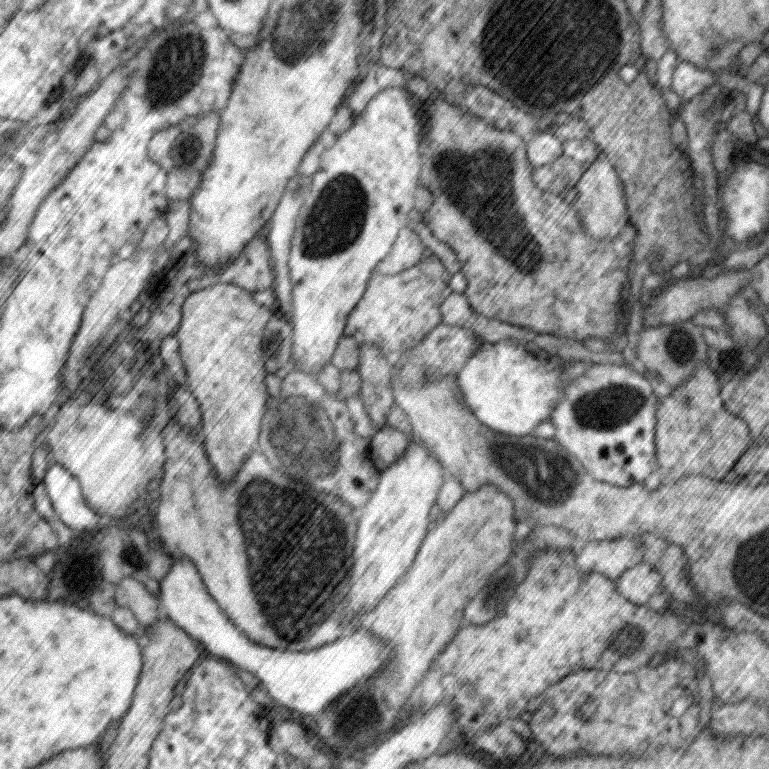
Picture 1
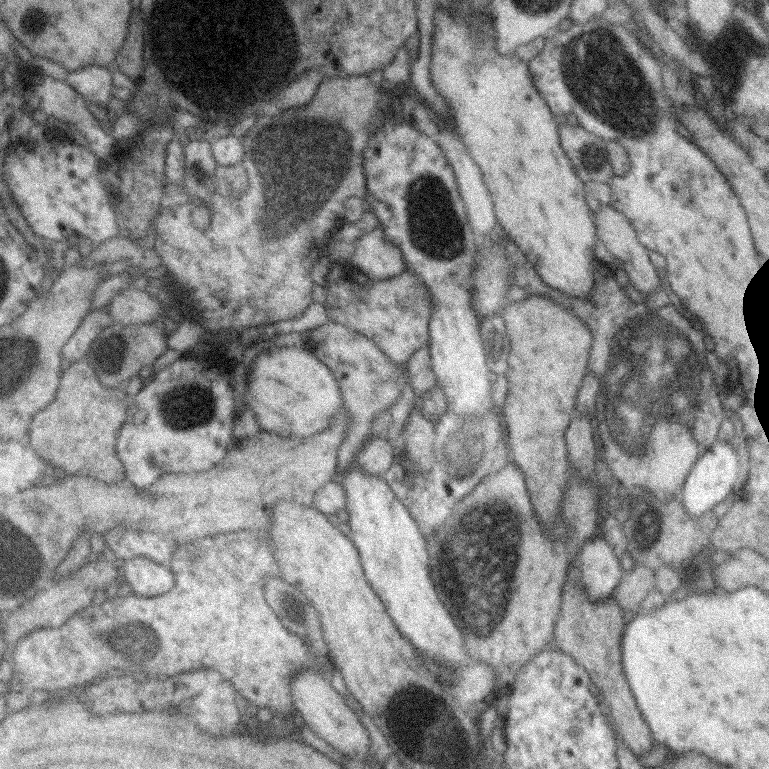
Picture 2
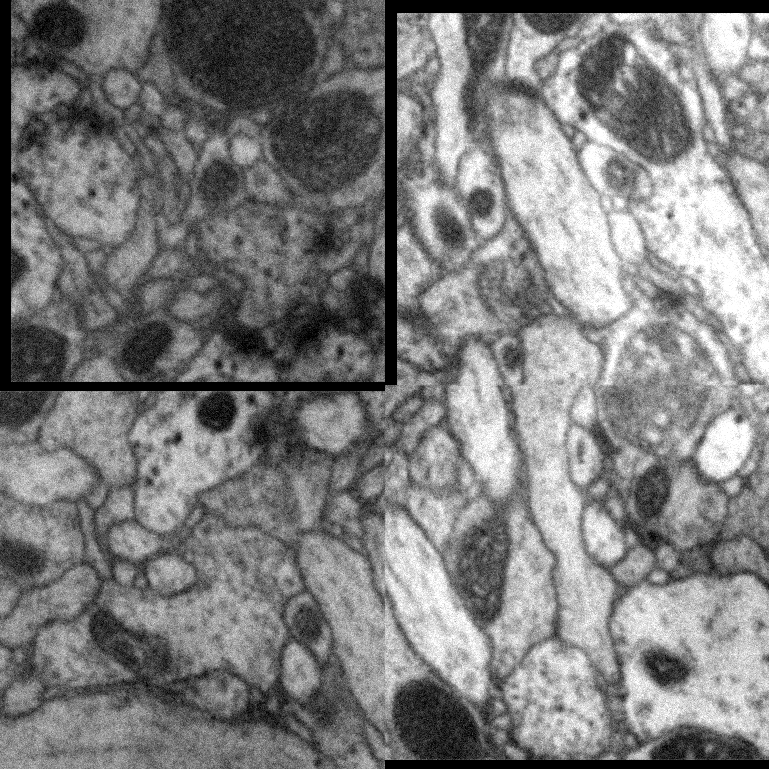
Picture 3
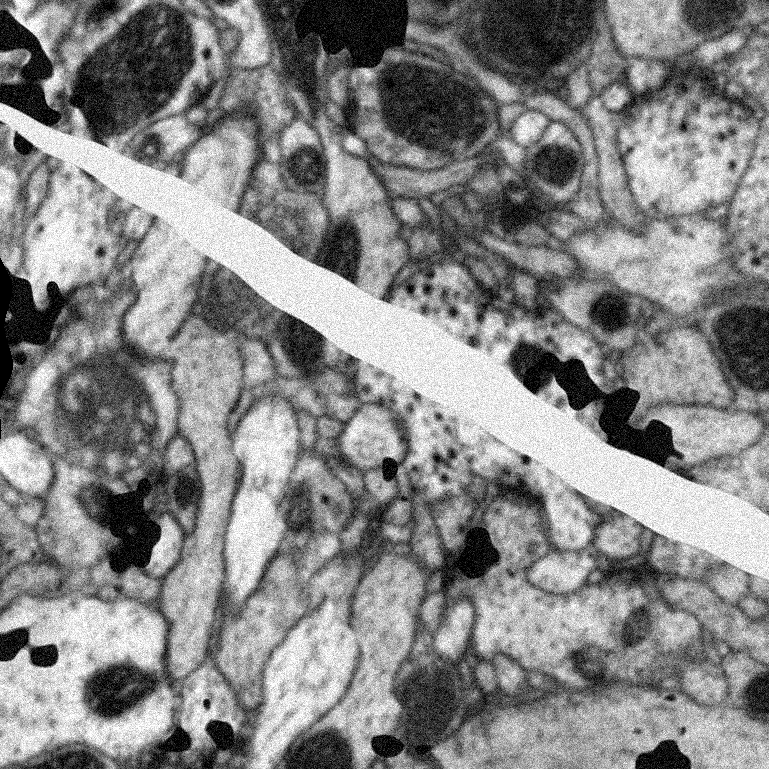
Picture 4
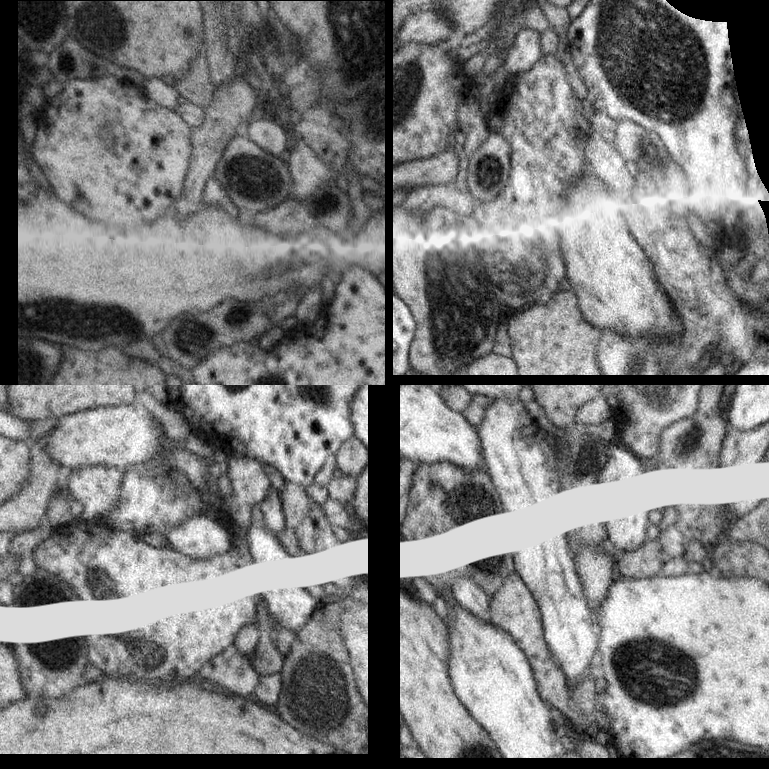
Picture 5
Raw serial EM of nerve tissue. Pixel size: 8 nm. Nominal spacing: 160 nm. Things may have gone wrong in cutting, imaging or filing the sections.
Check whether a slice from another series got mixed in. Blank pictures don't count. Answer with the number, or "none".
none

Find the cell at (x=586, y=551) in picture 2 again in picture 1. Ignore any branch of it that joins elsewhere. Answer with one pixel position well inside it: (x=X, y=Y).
(x=306, y=681)

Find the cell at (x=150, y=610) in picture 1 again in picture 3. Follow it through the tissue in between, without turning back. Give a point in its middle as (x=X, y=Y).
(x=639, y=560)

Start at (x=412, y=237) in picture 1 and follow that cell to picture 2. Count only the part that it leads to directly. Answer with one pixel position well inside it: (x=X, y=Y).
(x=373, y=257)

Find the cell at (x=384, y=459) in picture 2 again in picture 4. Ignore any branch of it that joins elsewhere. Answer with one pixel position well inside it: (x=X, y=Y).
(x=381, y=485)

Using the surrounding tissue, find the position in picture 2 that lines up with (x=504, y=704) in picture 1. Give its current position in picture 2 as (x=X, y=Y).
(x=264, y=704)

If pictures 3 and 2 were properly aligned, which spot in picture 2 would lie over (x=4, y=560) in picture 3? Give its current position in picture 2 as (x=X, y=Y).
(x=4, y=554)

